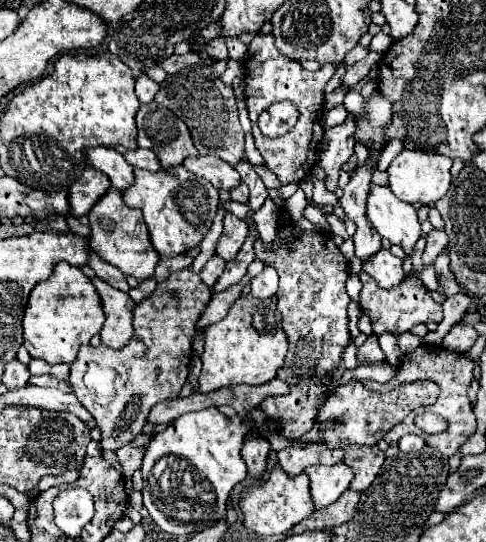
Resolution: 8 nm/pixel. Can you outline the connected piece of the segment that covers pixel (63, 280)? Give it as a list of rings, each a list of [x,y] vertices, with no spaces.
[[[58,262],[48,280],[38,282],[30,292],[30,300],[24,312],[24,346],[32,358],[40,358],[48,364],[70,364],[78,348],[88,344],[104,324],[104,312],[100,298],[88,276],[80,268],[66,262]]]

